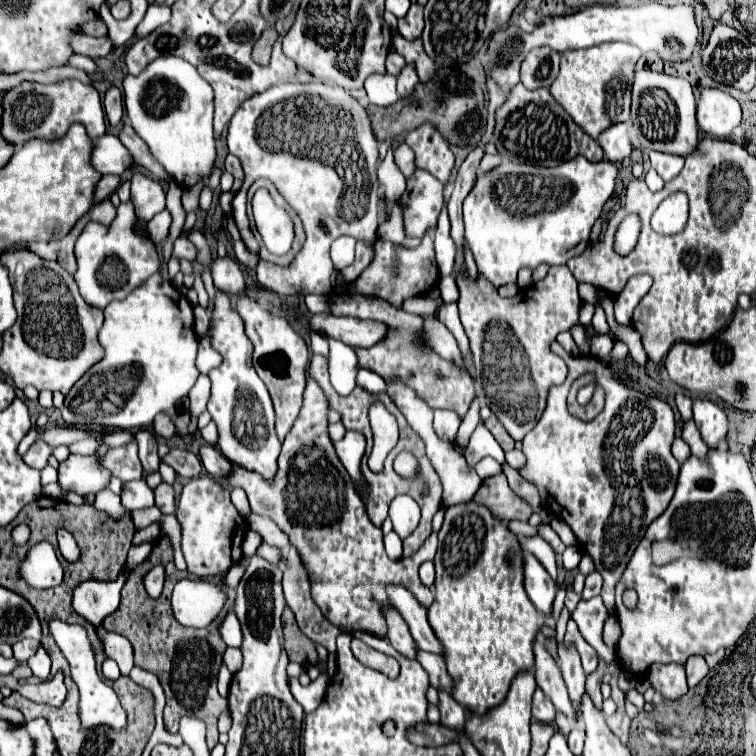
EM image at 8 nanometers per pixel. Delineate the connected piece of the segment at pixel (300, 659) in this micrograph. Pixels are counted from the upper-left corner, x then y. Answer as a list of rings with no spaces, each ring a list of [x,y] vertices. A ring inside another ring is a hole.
[[[287,606],[283,610],[283,634],[285,634],[285,650],[289,654],[289,660],[301,666],[313,666],[317,662],[315,644],[301,632],[291,608]]]

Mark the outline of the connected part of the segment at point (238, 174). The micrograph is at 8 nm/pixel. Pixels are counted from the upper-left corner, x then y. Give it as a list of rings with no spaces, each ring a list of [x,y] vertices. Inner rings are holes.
[[[229,154],[229,156],[227,156],[227,160],[225,160],[225,170],[227,170],[227,172],[231,172],[231,174],[233,174],[233,178],[235,178],[233,188],[231,188],[231,194],[235,194],[235,192],[241,188],[241,184],[243,184],[241,162],[237,160],[237,156],[233,156],[233,154]]]

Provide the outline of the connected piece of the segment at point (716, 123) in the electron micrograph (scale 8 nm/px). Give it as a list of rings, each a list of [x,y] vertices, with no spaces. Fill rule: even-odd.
[[[705,88],[697,102],[697,122],[703,132],[727,138],[741,122],[741,106],[727,92],[719,88]]]

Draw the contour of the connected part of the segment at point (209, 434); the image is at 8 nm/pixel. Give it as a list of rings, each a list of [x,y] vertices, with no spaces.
[[[213,421],[200,430],[200,435],[206,443],[216,446],[218,440],[218,431],[216,424]]]

